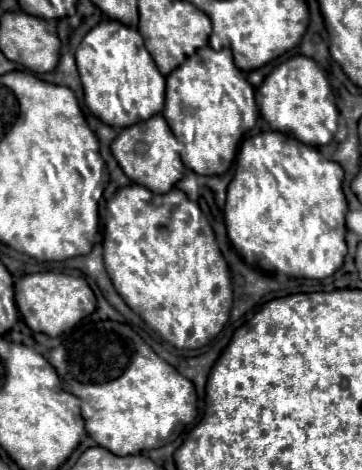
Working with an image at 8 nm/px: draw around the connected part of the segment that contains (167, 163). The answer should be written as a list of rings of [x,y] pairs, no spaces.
[[[153,116],[145,122],[133,124],[123,128],[119,136],[111,144],[111,152],[123,172],[137,184],[153,190],[155,194],[169,192],[183,176],[183,162],[181,162],[181,146],[173,132],[169,130],[163,116]]]

